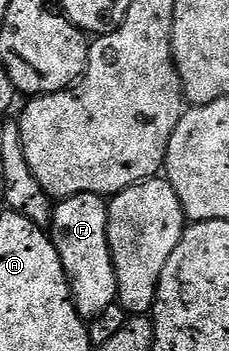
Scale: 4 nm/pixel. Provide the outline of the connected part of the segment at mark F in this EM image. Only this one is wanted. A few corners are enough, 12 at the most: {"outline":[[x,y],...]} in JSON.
{"outline":[[61,200],[48,228],[80,317],[118,301],[108,203]]}

